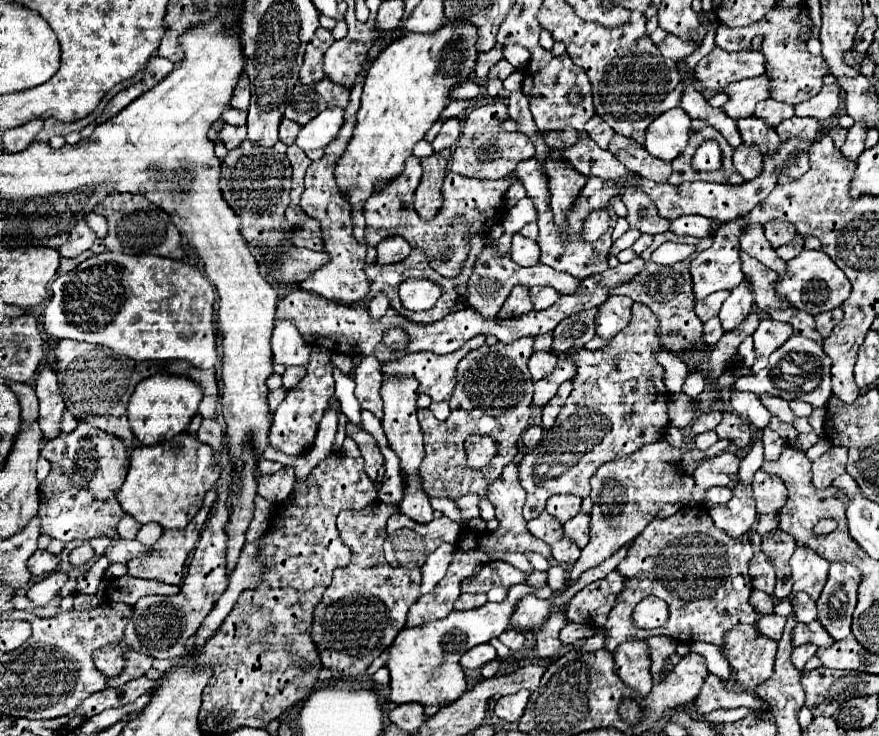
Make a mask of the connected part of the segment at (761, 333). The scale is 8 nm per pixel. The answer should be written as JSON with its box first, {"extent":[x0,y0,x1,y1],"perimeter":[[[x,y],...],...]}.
{"extent":[753,318,793,372],"perimeter":[[[771,318],[761,320],[759,328],[755,330],[753,338],[755,338],[755,372],[763,370],[767,366],[767,360],[771,356],[771,352],[775,352],[777,348],[781,348],[785,344],[785,340],[789,340],[789,336],[793,334],[793,328],[789,324],[783,322],[775,322]]]}

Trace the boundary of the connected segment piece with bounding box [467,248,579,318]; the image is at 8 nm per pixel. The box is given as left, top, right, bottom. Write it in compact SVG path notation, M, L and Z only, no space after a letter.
M485 248L475 264L475 270L469 278L469 304L485 318L495 316L499 312L499 308L503 306L505 298L509 296L511 288L517 284L533 287L533 286L551 286L559 290L561 294L573 294L578 287L579 281L566 272L559 272L550 266L543 266L540 262L531 268L523 268L519 264L515 264L509 254L505 256L497 256L495 248Z

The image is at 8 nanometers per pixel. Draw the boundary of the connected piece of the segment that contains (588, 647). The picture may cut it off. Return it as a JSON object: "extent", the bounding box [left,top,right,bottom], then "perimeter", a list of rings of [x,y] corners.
{"extent":[583,628,605,652],"perimeter":[[[597,628],[595,630],[595,636],[591,636],[591,638],[587,638],[585,642],[583,642],[583,652],[593,652],[593,650],[599,650],[599,648],[603,648],[603,638],[605,638],[605,632],[603,632],[603,628]]]}

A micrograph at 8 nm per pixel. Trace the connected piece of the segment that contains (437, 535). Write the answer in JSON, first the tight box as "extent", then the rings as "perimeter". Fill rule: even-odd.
{"extent":[385,512,461,568],"perimeter":[[[401,512],[393,514],[387,522],[387,540],[385,540],[385,558],[391,566],[401,566],[401,568],[419,568],[423,566],[425,558],[435,552],[443,542],[455,542],[459,538],[461,524],[441,516],[429,524],[415,524]]]}

